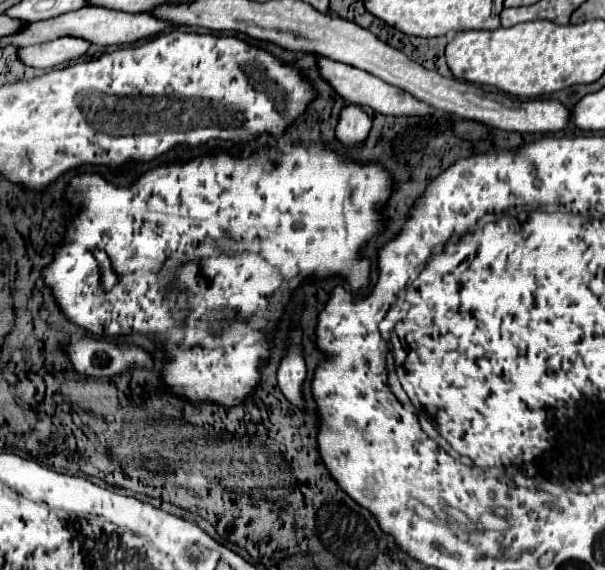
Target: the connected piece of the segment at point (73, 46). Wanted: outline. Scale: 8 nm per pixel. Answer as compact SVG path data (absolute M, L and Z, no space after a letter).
M59 37L47 43L19 49L19 59L29 67L55 67L77 59L89 49L89 43L79 37Z

